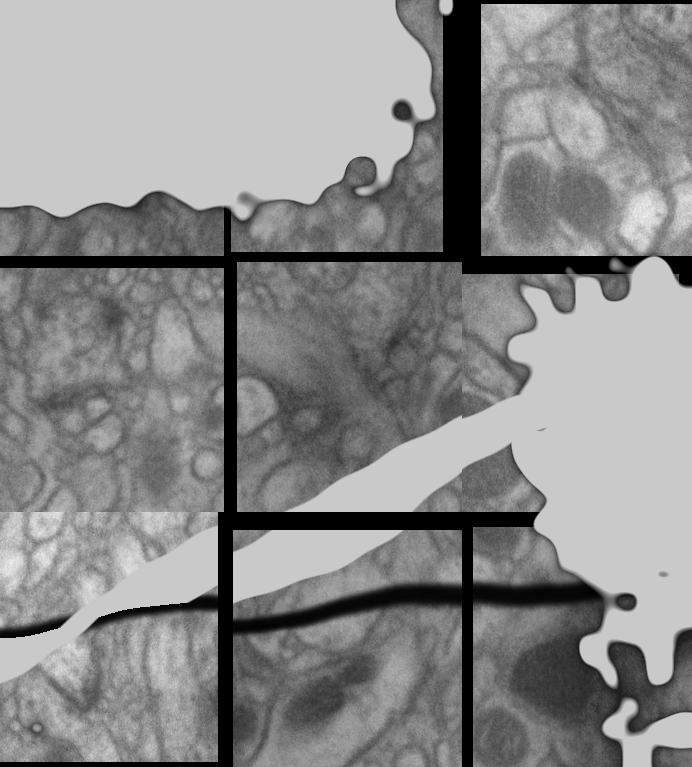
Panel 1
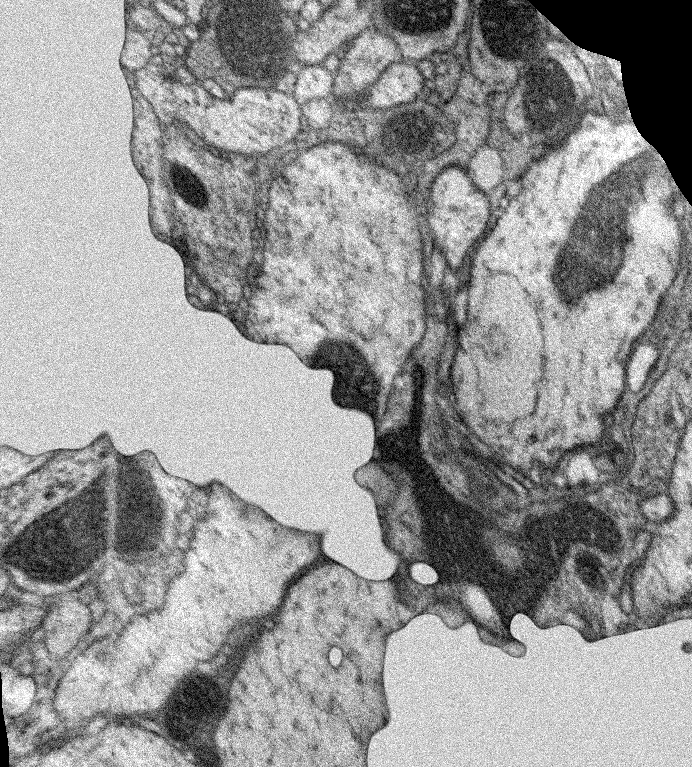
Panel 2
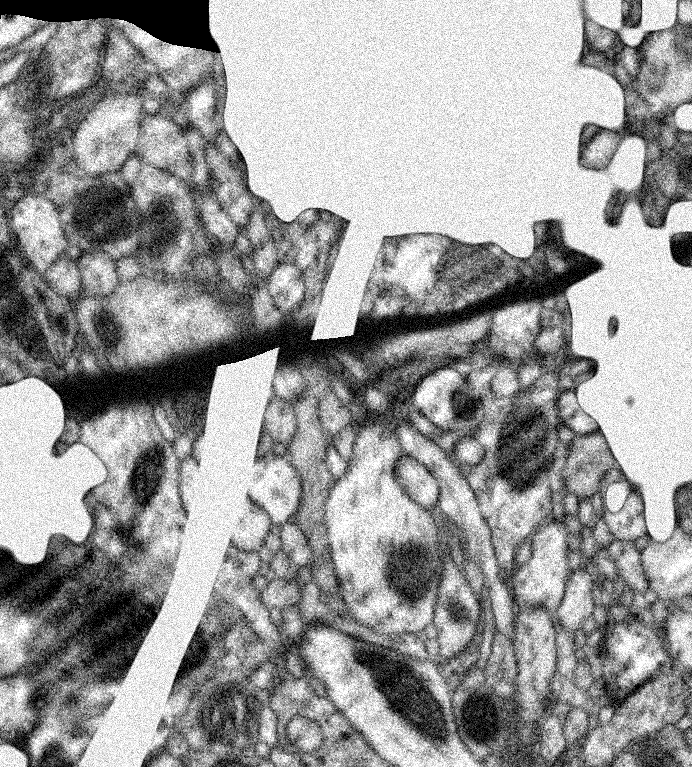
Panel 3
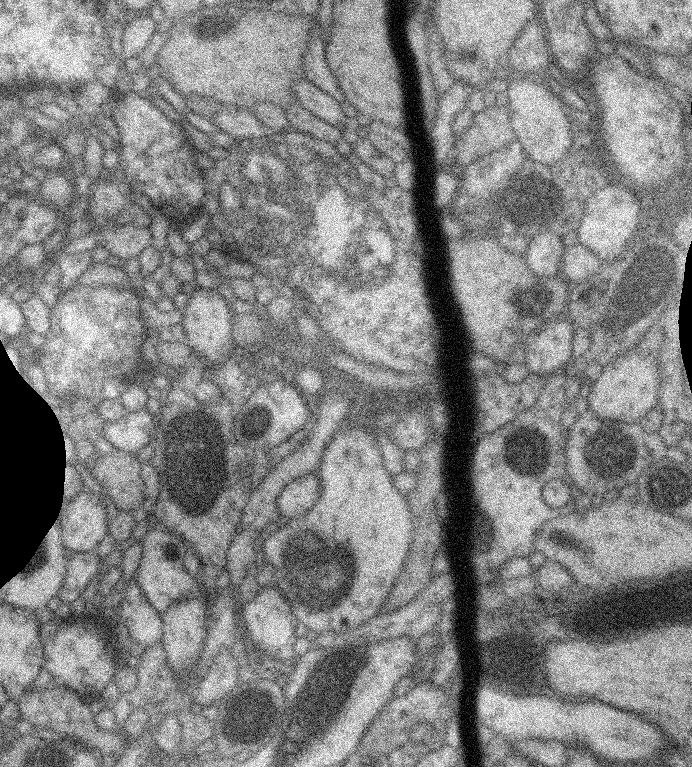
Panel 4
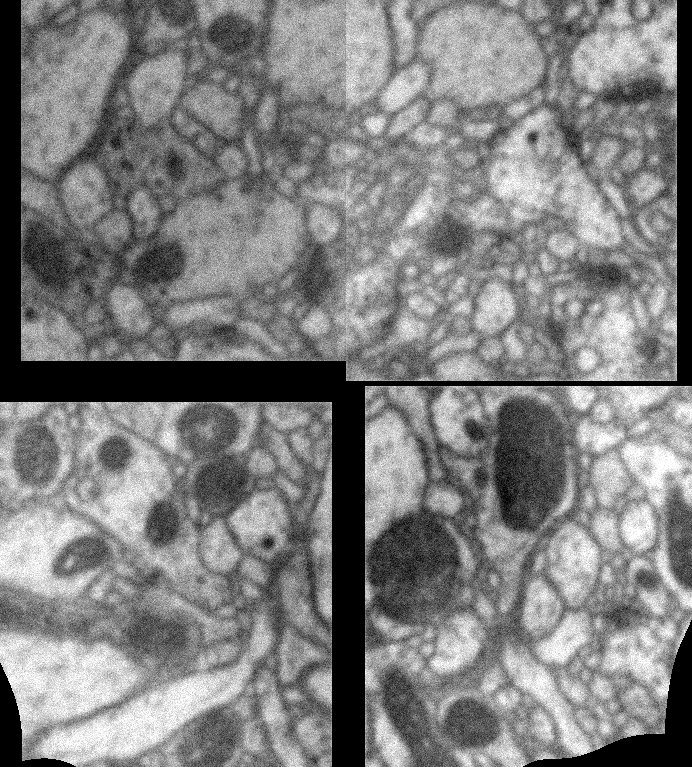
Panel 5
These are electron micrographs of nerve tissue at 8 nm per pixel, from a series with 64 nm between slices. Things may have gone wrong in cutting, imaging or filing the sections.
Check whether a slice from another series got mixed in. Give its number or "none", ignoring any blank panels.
2

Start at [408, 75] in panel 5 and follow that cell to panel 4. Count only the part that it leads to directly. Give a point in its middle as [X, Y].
[318, 104]

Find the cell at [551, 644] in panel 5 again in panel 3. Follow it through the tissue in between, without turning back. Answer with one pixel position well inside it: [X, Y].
[578, 599]

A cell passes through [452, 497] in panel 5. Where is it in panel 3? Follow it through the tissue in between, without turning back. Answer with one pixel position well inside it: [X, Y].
[413, 475]

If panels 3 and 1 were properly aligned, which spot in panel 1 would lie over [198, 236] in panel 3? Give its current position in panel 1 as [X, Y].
[492, 195]

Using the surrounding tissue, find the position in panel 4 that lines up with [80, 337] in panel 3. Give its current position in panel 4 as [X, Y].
[568, 313]

